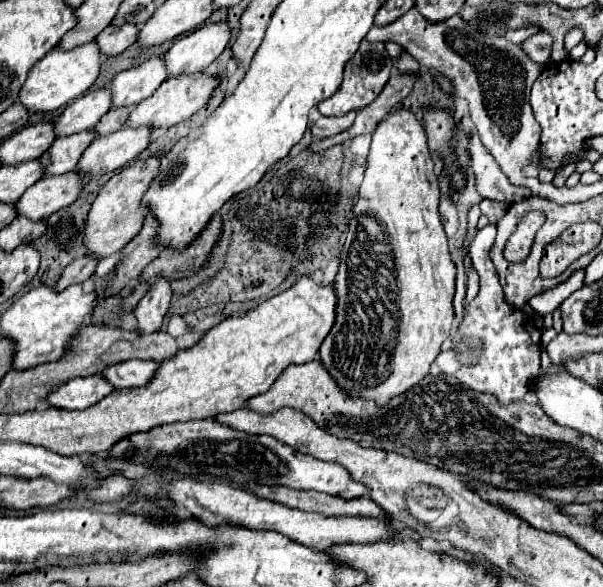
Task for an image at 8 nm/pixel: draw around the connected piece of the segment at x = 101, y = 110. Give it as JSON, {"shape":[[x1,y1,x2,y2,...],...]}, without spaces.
{"shape":[[105,88,79,96,53,120,55,138,89,130,93,124,97,124,99,116,103,116,109,108,111,108,111,98]]}

